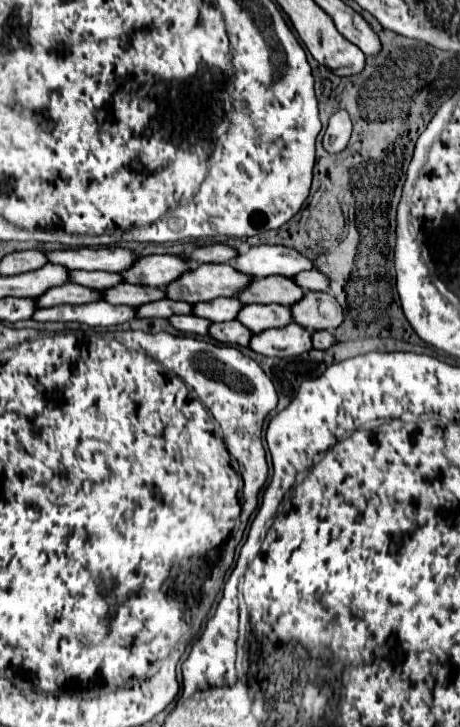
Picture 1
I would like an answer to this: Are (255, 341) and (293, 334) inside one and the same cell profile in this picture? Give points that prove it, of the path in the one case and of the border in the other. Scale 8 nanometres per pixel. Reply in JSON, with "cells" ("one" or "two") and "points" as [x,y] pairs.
{"cells":"one","points":[[279,341],[290,338]]}

